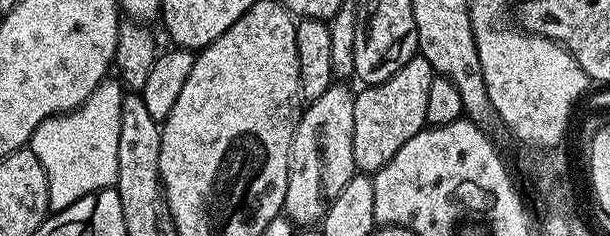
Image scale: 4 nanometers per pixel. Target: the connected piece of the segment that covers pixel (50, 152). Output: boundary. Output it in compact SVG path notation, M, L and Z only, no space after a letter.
M104 79L91 98L67 113L47 117L33 131L29 148L45 167L47 204L51 213L85 199L85 195L114 186L117 179L117 139L121 139L121 103L125 89L118 80Z

